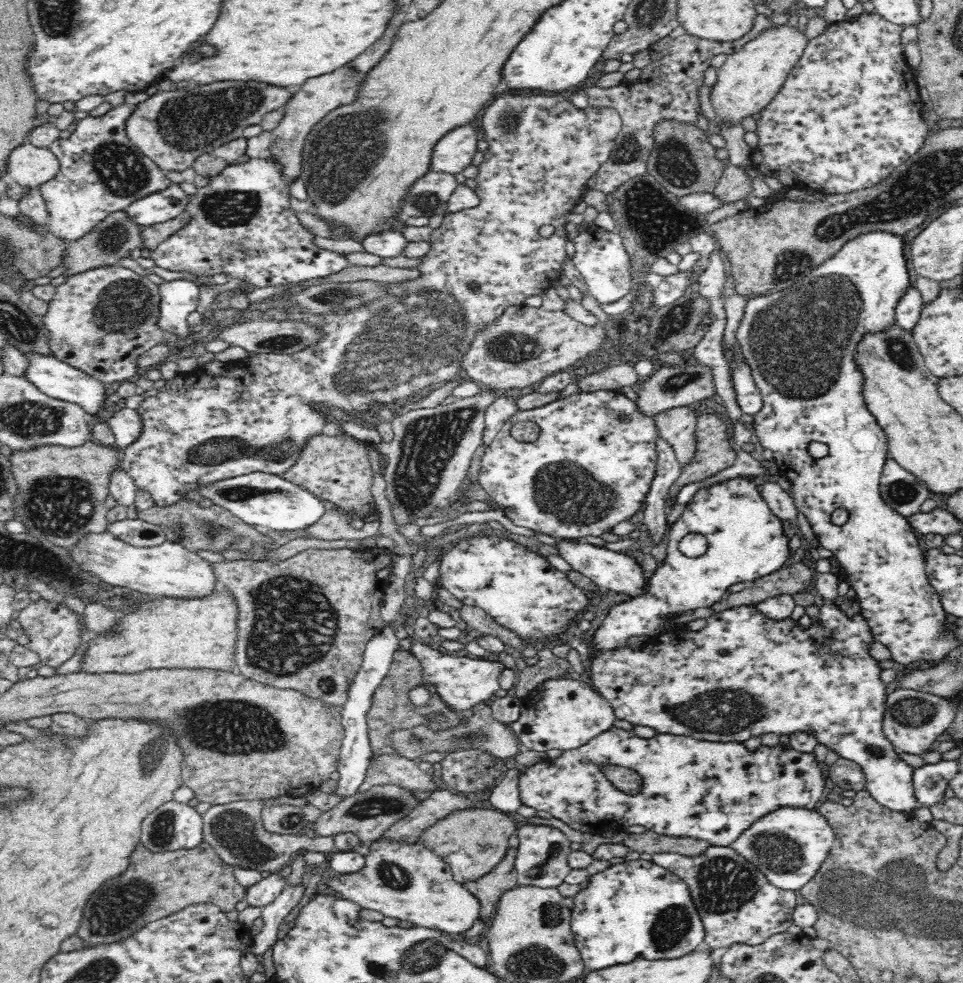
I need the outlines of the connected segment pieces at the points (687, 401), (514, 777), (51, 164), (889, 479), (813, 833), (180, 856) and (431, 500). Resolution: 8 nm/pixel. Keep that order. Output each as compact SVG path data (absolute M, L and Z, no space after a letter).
M692 364L692 366L680 366L680 368L668 368L657 365L654 372L642 379L635 387L637 392L636 404L644 414L656 416L658 412L670 410L676 407L694 407L697 402L710 398L717 393L715 387L715 375L711 366L707 364Z
M508 769L503 777L496 782L491 789L489 801L494 808L511 815L522 806L519 795L519 774L518 769Z
M25 142L12 152L7 167L9 181L38 188L59 174L60 161L49 147Z
M890 458L884 464L879 489L889 508L906 518L918 514L922 502L930 498L929 490Z
M787 807L760 818L731 846L759 867L774 886L794 891L802 889L815 877L828 858L834 841L835 832L818 811Z
M204 840L191 849L180 850L152 851L146 850L144 844L138 844L130 856L128 870L106 880L88 900L78 936L89 946L116 942L128 938L148 923L196 903L212 903L223 910L234 908L246 893L247 889L234 877L233 866L226 864L215 847Z
M479 385L476 394L468 398L436 408L404 410L402 414L395 416L391 423L393 439L390 442L380 441L374 447L377 453L382 452L389 459L382 477L387 483L385 494L391 504L393 520L398 527L414 523L417 518L428 517L443 503L453 498L457 488L465 480L464 476L468 472L474 451L483 444L485 414L496 398L490 391L485 391L484 386Z

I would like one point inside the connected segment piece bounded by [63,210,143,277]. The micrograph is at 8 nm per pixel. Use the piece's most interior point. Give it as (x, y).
(118, 236)

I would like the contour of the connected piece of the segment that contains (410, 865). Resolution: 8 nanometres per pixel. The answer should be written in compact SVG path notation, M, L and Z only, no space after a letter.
M388 838L369 843L369 852L364 856L364 868L360 872L342 874L330 880L332 890L336 890L342 898L356 902L361 908L378 910L388 918L414 922L414 927L450 933L454 938L472 928L481 915L480 900L462 884L452 878L448 866L444 866L444 861L432 849L420 843L408 844Z

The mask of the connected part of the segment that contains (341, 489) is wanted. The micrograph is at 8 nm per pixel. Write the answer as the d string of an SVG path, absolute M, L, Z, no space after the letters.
M344 432L329 437L320 434L309 435L304 440L295 462L282 475L289 482L312 491L318 498L329 505L336 504L345 512L354 512L356 518L370 514L376 510L372 484L374 470L370 464L368 446L373 446Z

